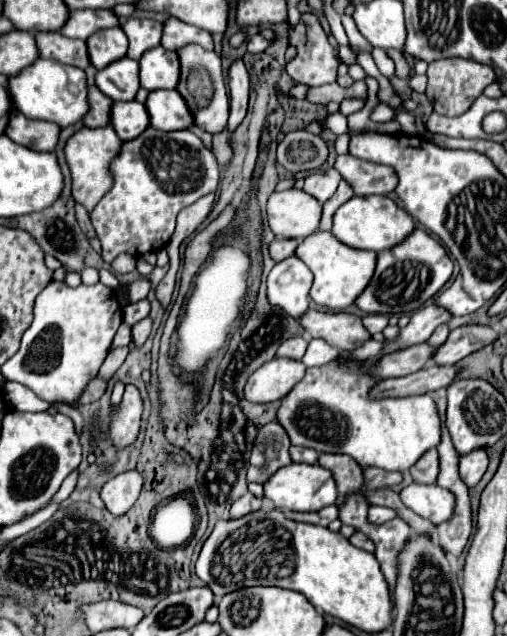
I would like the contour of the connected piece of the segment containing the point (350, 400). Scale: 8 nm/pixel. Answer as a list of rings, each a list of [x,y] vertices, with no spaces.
[[[373,356],[371,360],[363,362],[361,370],[363,374],[349,372],[345,366],[337,368],[337,364],[327,364],[321,368],[307,368],[305,378],[283,398],[281,408],[277,412],[279,424],[287,430],[291,444],[313,448],[317,452],[341,452],[353,456],[361,466],[377,466],[383,470],[397,470],[405,472],[409,470],[427,450],[437,448],[441,442],[441,418],[437,404],[431,394],[425,396],[407,396],[407,398],[383,398],[383,400],[371,400],[369,388],[377,382],[377,378],[367,376],[371,366],[379,360],[379,356]]]

